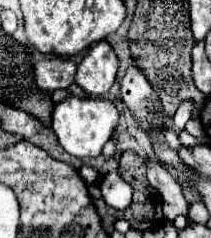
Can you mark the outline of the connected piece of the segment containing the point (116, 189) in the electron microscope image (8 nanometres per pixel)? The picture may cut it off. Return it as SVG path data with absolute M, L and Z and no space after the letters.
M109 139L103 147L103 155L107 157L105 165L99 171L99 185L101 185L101 195L107 205L115 209L125 209L131 203L131 187L125 183L119 175L117 161L113 161L115 155L115 139Z

